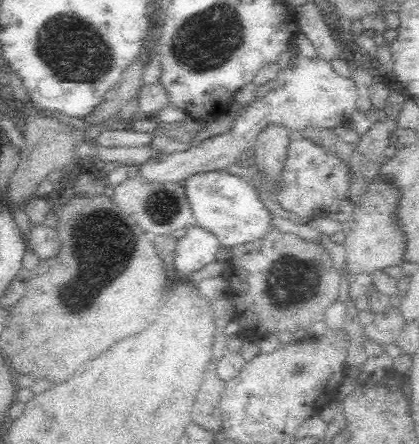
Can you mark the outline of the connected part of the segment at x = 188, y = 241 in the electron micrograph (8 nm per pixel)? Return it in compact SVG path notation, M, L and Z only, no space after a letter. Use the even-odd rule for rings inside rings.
M200 224L190 225L183 235L178 239L169 264L176 267L175 276L197 276L200 268L215 260L218 236Z

